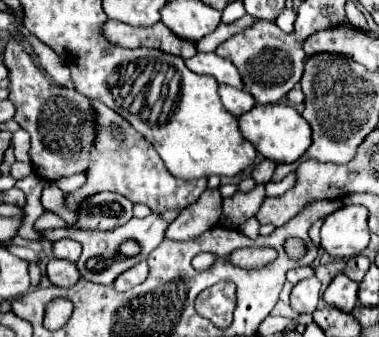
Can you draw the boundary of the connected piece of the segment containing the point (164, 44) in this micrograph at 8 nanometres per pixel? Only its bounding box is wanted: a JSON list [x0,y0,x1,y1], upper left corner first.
[103,21,197,59]

